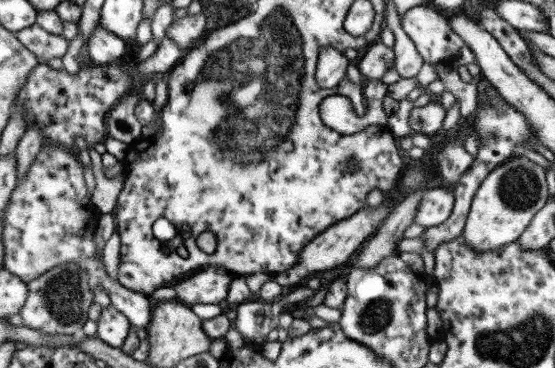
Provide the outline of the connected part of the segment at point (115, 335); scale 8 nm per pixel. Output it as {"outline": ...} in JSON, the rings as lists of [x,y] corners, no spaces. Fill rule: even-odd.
{"outline":[[[115,306],[103,308],[98,321],[97,338],[111,347],[120,348],[132,328],[130,321]]]}

